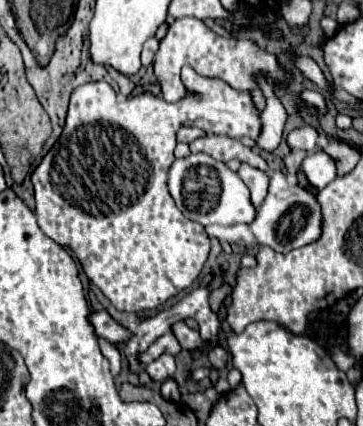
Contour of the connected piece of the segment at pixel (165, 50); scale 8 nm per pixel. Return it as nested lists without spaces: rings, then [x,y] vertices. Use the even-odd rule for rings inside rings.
[[[177,18],[169,26],[165,38],[159,42],[159,50],[155,52],[153,68],[155,68],[157,82],[161,84],[163,98],[167,102],[179,102],[189,94],[181,82],[183,66],[191,66],[197,74],[205,78],[219,78],[229,86],[233,86],[235,90],[249,90],[253,104],[257,106],[259,112],[265,108],[265,96],[255,76],[263,76],[273,86],[289,86],[293,82],[291,72],[281,66],[275,54],[265,52],[261,46],[257,46],[253,40],[247,38],[223,38],[197,18]]]

